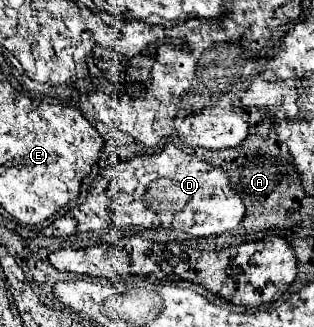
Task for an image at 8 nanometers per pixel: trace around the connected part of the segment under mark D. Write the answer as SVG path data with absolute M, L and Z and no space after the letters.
M167 144L157 156L135 156L103 170L91 182L85 202L69 210L67 216L55 220L42 234L55 238L71 236L75 232L127 230L139 226L147 230L147 234L151 234L151 230L163 230L151 234L151 240L155 243L182 244L211 234L219 236L227 232L227 228L237 228L243 212L243 200L233 190L233 182L227 172L185 154L175 144Z

